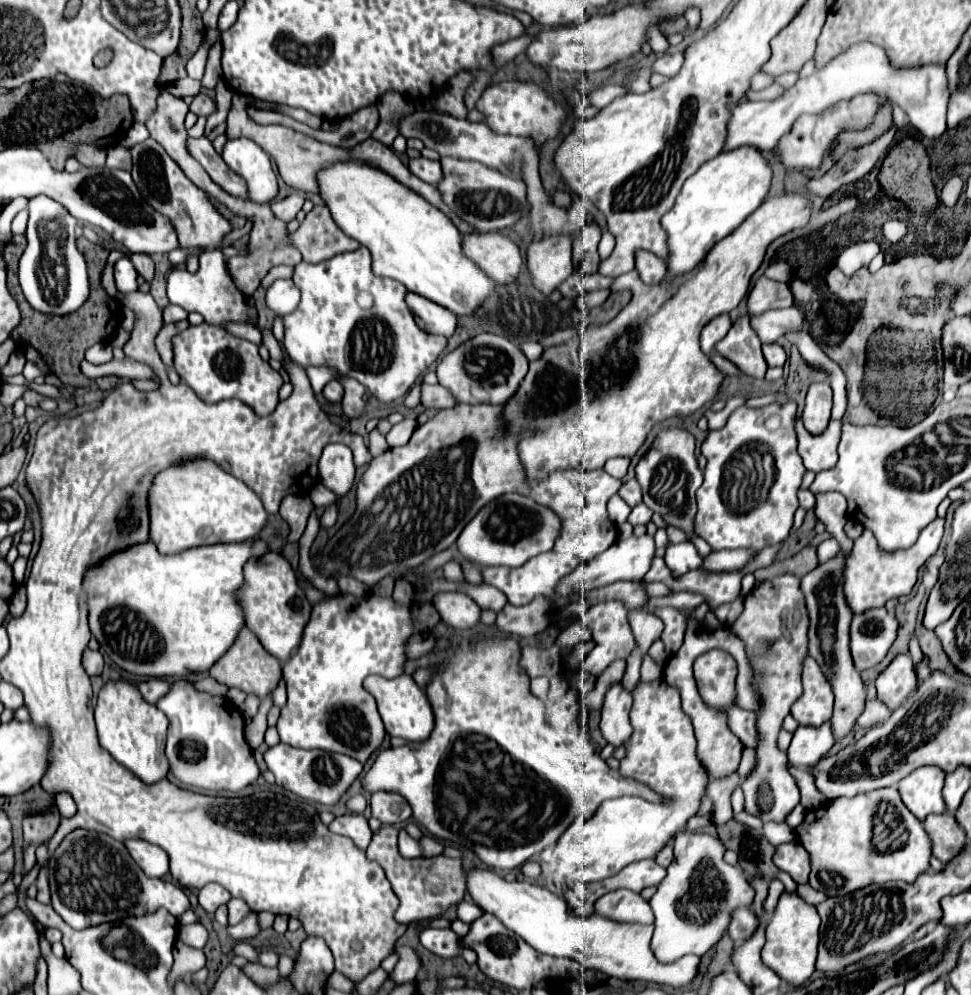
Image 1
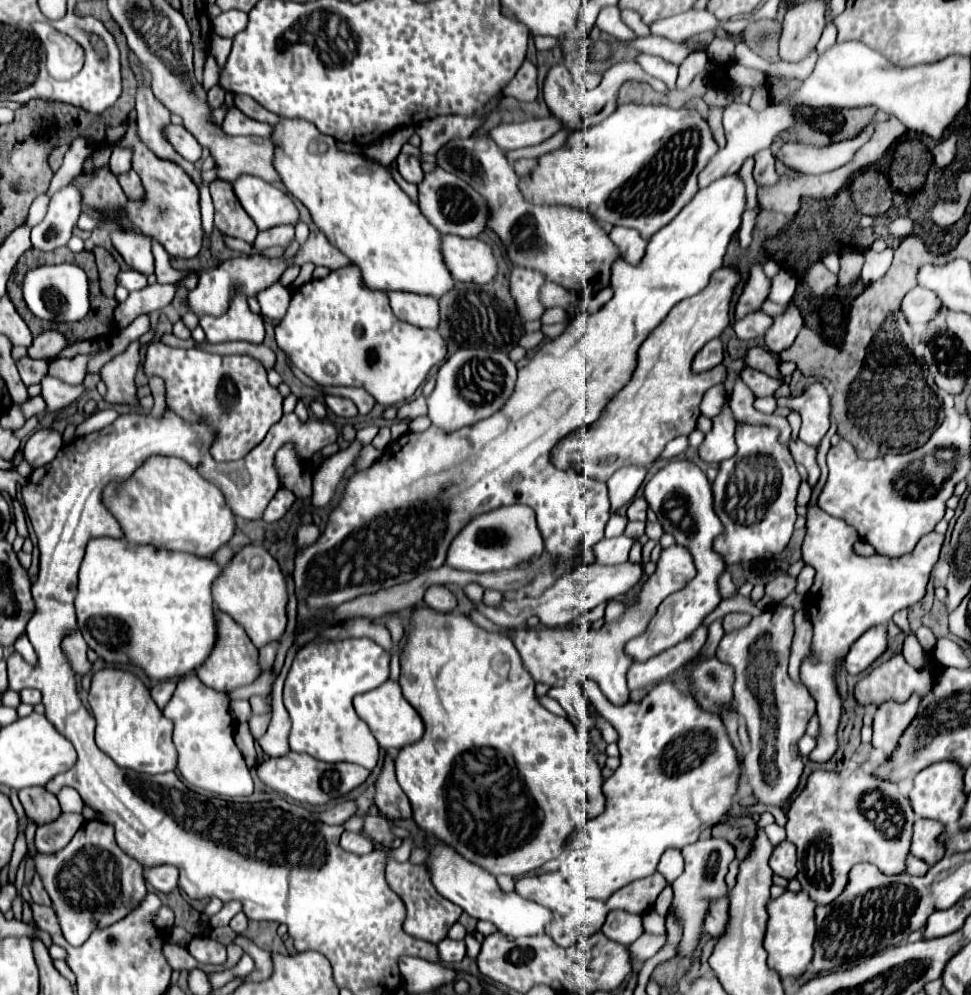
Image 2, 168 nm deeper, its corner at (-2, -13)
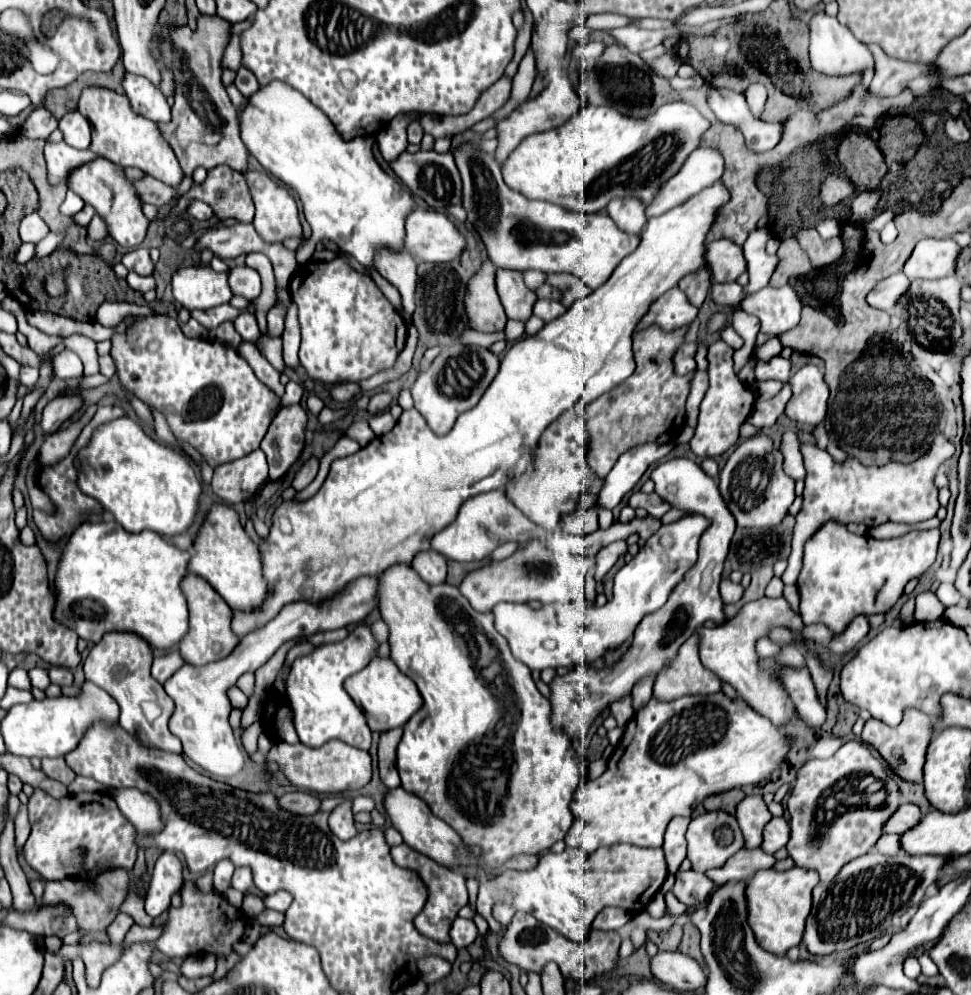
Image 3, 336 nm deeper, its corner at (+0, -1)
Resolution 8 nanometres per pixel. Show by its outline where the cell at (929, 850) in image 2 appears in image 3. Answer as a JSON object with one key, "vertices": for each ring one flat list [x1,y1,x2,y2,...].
{"vertices":[[903,803,895,815,885,823,885,833,905,833,905,829,911,829,911,825,919,825,919,817,923,817,921,809,913,803]]}

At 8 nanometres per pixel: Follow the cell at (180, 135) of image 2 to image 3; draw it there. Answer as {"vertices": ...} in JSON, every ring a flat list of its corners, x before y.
{"vertices":[[125,73,123,87,135,113,141,113,143,117,155,123,171,121,171,107,165,95,151,81,147,81,145,77]]}

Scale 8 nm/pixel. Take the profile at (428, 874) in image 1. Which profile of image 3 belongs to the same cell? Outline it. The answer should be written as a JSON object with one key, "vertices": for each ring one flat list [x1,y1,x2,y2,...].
{"vertices":[[405,843,397,845,397,847,391,847,391,859,395,861,395,865,403,867,403,869,411,869,413,873,419,875,419,879,425,883,427,887,427,903,425,907,421,909,421,913,415,917,415,929,429,937,429,939,435,939,435,941,449,941,449,927,453,923,453,919,457,917,457,911,461,907,467,905,467,885,465,885,465,877,445,869,445,867,439,867,435,861,431,861,429,857,423,857,419,853,415,853,411,847,407,847]]}

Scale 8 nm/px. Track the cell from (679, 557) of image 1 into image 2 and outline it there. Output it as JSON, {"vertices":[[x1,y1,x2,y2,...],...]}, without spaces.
{"vertices":[[673,545,669,549,661,551,661,557,657,561,657,569,653,575,647,577,647,581,641,585,641,589,635,593,633,601,627,605,625,613,617,617,613,623,605,623,601,629,591,629,591,627,565,627,565,629,529,629,529,627,519,627,519,629,505,629,499,625,493,625,487,617,477,613,475,609,471,611,471,619,493,633,507,635,515,649,521,655,523,667,529,671,535,683,545,683,549,687,555,685,569,685,569,683,583,683,585,679,593,679,603,695,613,701,615,705,621,705,629,701,629,687,627,687,627,671,635,663,631,655,625,653,627,641,639,637,641,633,647,631,655,609,659,603,669,597,675,591,681,591,693,577,695,577,695,565,693,557,687,547]]}

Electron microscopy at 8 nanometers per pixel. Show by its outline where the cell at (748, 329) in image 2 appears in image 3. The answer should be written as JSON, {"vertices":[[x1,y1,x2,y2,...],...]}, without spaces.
{"vertices":[[715,283,713,285,713,301,717,305,723,305,723,307,735,311,741,305,743,299,745,299,743,287,737,285,737,283,725,283,725,285]]}

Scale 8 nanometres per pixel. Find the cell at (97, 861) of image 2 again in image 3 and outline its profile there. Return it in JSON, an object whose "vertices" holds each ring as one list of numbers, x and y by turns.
{"vertices":[[35,789,29,799,31,835,23,847,27,863,45,881,63,881,67,877,93,881,107,869,131,871,137,861,135,827,121,815,115,801,105,793,79,793,53,799]]}

